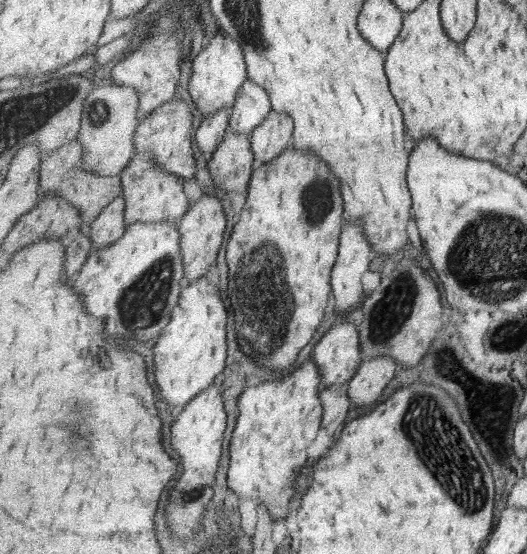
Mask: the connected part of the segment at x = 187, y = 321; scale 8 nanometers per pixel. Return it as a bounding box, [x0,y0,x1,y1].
[152,276,228,410]

